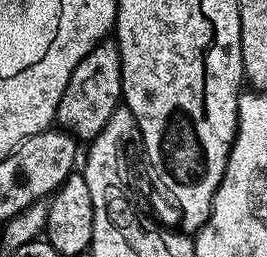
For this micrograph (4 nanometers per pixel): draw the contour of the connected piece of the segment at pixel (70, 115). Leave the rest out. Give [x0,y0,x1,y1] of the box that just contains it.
[56,38,121,142]

